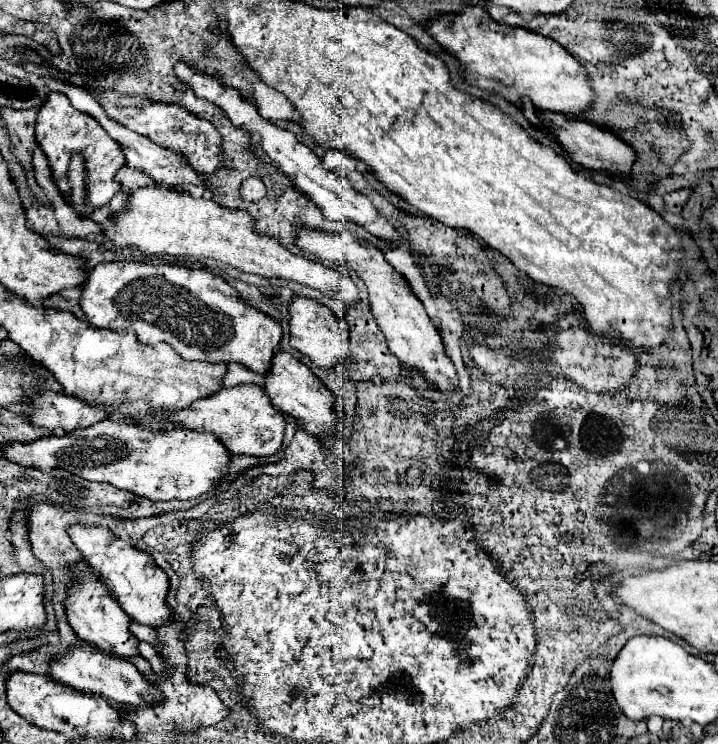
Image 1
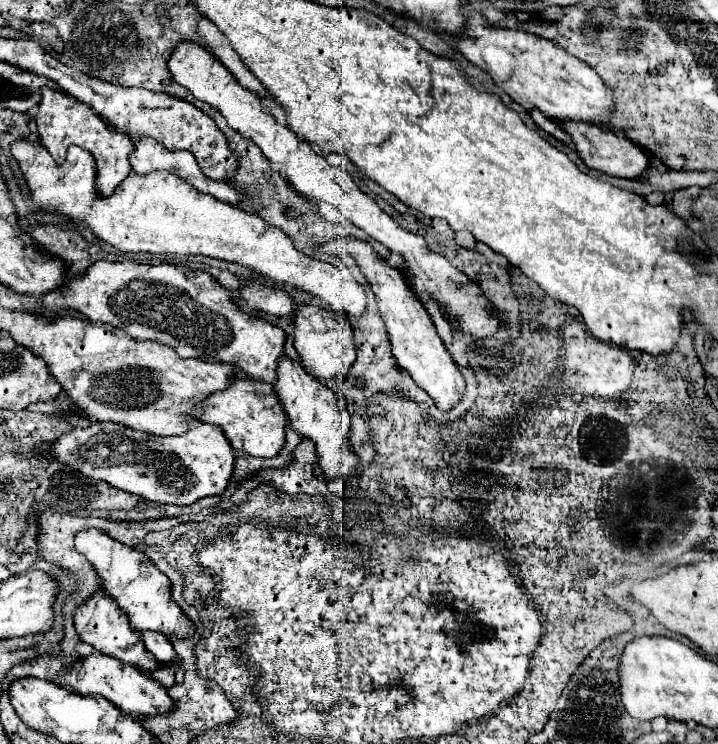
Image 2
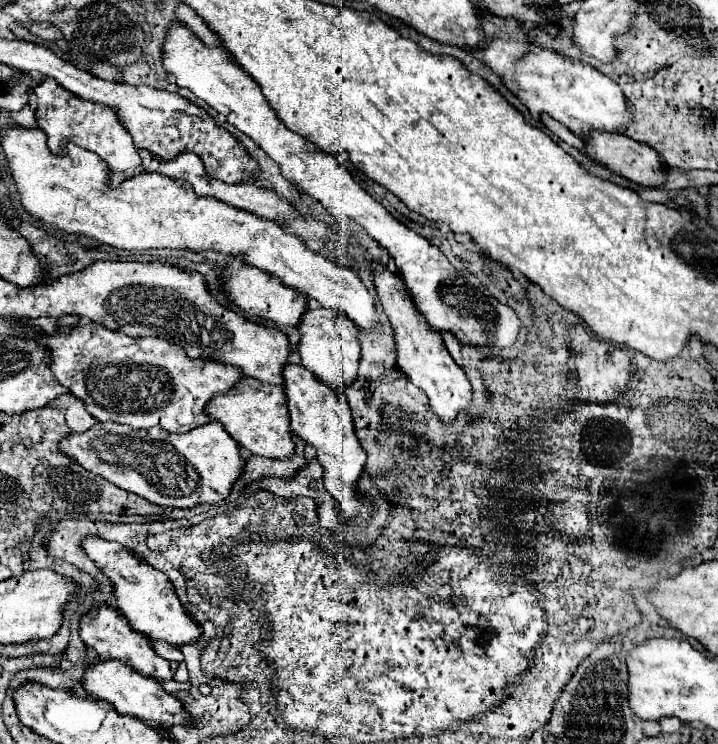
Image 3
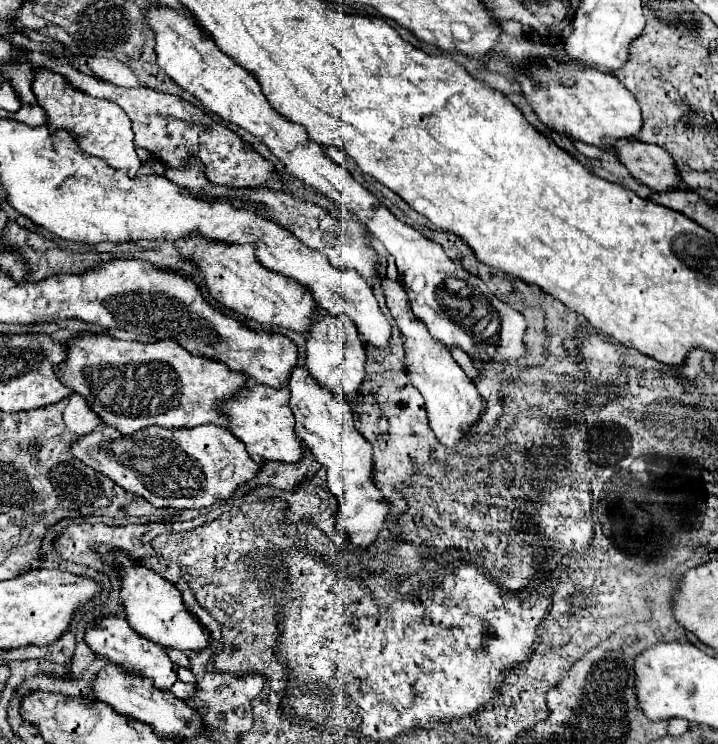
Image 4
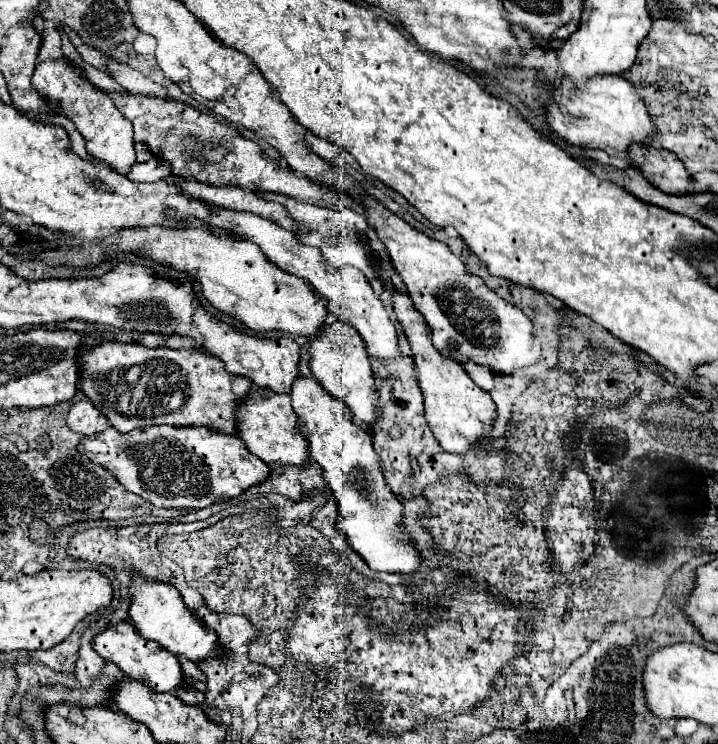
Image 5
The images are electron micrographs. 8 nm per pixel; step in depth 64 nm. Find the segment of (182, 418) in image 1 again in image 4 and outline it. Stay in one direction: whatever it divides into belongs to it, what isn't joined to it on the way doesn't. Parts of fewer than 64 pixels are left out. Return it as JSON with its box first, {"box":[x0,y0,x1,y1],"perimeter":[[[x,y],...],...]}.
{"box":[220,378,300,462],"perimeter":[[[248,378],[244,388],[240,388],[232,398],[220,402],[220,412],[228,418],[228,430],[244,442],[248,454],[258,460],[278,460],[296,462],[300,460],[300,438],[294,432],[294,414],[288,406],[288,388],[270,388]]]}

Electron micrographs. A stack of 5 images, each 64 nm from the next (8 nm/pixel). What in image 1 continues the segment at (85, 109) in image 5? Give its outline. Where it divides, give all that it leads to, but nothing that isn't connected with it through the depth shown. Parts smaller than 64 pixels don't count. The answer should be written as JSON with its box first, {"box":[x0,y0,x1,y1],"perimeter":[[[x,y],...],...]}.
{"box":[36,92,126,208],"perimeter":[[[52,92],[48,100],[40,106],[36,116],[36,142],[46,154],[48,164],[56,178],[56,186],[64,196],[70,194],[68,164],[74,152],[82,156],[84,168],[88,168],[88,208],[102,208],[102,204],[108,204],[112,196],[118,192],[114,174],[126,162],[122,148],[104,132],[104,128],[92,116],[78,112],[64,94]]]}

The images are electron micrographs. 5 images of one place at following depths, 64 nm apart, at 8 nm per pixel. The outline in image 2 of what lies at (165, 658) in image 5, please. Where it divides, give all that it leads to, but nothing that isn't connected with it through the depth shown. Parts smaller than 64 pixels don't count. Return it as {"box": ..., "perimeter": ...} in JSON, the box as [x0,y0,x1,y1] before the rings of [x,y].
{"box":[74,590,158,670],"perimeter":[[[98,590],[82,606],[78,606],[74,610],[74,628],[76,628],[82,642],[88,642],[90,646],[94,646],[102,654],[114,656],[114,658],[118,658],[122,662],[128,662],[128,664],[132,664],[140,670],[156,670],[158,668],[158,662],[146,650],[140,632],[130,628],[128,616],[124,616],[124,612],[120,612],[118,604],[110,596],[106,596],[102,590]]]}

